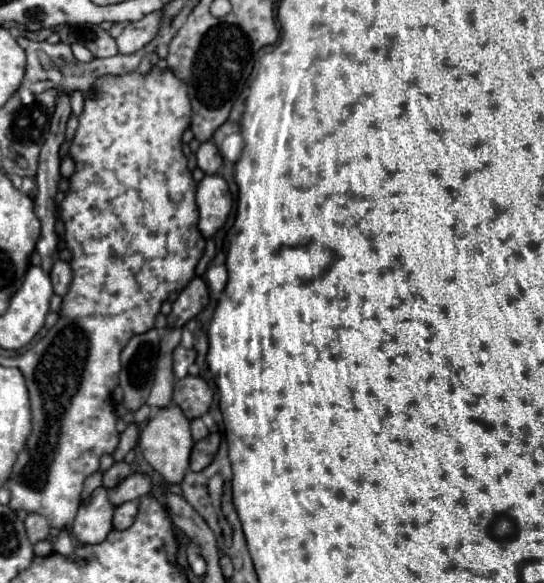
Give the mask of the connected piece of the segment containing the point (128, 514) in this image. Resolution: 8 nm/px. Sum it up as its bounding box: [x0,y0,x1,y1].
[113,503,139,531]

